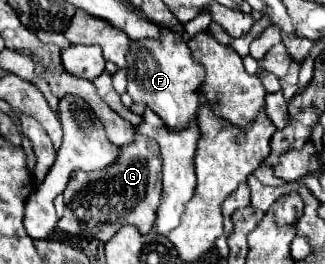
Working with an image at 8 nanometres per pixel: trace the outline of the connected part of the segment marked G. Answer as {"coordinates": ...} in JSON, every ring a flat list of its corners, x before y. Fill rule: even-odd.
{"coordinates":[[135,135,135,141,129,145,119,147,119,157,115,163,111,163,101,173,85,173,75,171,63,191,65,197,65,213,59,219,57,227,67,237,85,237,85,239,97,239,105,243,111,235,115,235,123,225,135,225,139,233,149,233,155,223,155,209,159,205,161,195,161,155,155,141]]}

